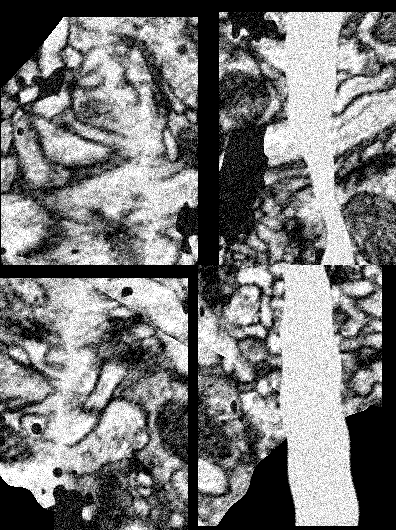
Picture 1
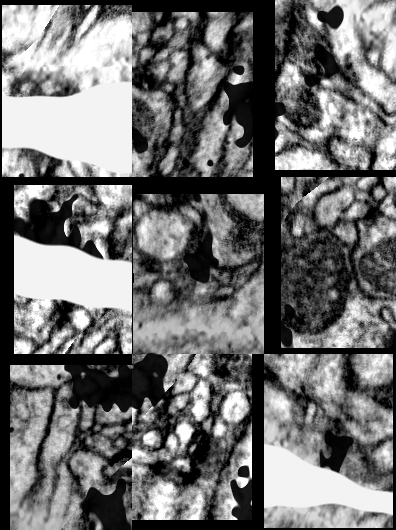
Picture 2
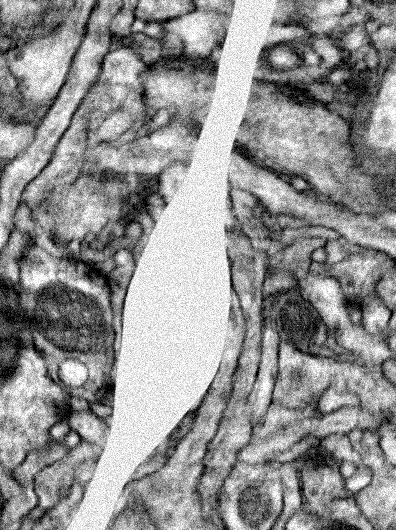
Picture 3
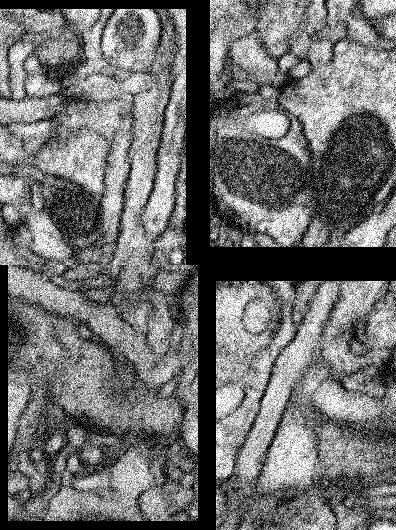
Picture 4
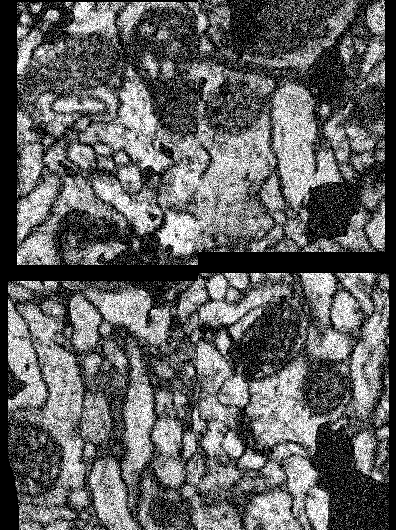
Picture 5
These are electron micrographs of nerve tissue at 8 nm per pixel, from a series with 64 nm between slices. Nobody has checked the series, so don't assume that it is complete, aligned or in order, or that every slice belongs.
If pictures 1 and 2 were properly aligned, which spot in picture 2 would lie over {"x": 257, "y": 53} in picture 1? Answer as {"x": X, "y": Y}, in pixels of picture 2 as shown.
{"x": 318, "y": 157}

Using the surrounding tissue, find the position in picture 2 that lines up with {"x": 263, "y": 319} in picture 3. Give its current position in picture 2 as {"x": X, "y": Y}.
{"x": 238, "y": 55}

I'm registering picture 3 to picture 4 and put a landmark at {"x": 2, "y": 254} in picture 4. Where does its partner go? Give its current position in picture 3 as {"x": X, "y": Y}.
{"x": 365, "y": 275}

